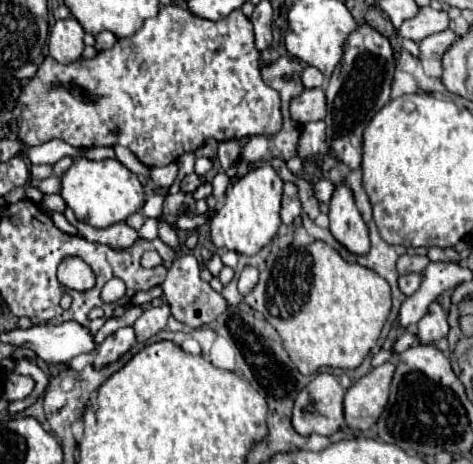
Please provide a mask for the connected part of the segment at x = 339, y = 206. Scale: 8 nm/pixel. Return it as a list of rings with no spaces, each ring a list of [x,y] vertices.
[[[337,186],[329,206],[329,230],[335,236],[335,240],[343,244],[351,254],[365,254],[365,250],[369,250],[369,232],[355,206],[353,192],[345,186]]]

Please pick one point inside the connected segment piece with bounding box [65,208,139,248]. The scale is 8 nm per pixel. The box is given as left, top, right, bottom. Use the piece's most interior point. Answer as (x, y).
(119, 235)

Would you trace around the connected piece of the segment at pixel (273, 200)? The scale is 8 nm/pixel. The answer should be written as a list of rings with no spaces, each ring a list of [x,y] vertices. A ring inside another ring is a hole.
[[[259,166],[249,170],[247,176],[239,178],[229,190],[225,204],[211,218],[211,240],[219,250],[235,250],[245,256],[257,254],[263,246],[267,246],[277,234],[281,220],[281,194],[283,180],[271,166]]]

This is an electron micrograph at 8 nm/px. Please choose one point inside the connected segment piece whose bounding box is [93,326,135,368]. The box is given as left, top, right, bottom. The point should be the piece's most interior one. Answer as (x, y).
(117, 344)

